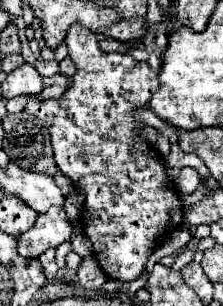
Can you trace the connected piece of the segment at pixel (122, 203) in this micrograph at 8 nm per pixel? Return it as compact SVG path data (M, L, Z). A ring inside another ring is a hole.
M73 24L65 36L65 46L69 50L69 58L77 66L75 76L71 78L69 88L63 96L51 100L31 98L27 104L27 112L37 116L43 126L51 134L53 142L53 158L57 168L73 180L73 184L83 190L85 202L81 212L81 222L85 222L85 234L93 244L93 254L107 278L117 280L135 280L145 270L145 262L153 252L153 246L175 226L181 224L181 198L173 182L167 178L165 162L161 154L145 142L137 130L145 124L133 118L135 110L149 108L151 96L159 90L159 78L149 68L147 62L137 62L129 54L123 52L103 52L99 48L99 40L95 32L81 24Z

